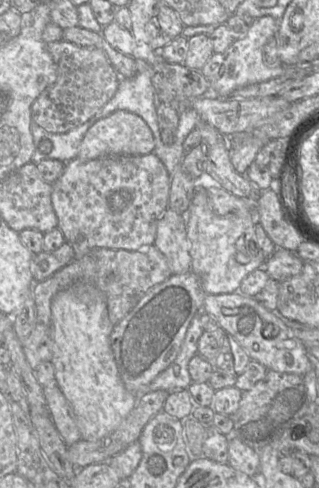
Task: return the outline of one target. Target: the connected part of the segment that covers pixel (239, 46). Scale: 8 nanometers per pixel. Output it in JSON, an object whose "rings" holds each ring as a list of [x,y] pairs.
{"rings":[[[271,16],[255,18],[243,37],[235,40],[224,52],[212,54],[200,69],[200,73],[210,85],[211,93],[219,98],[228,98],[238,88],[264,82],[287,72],[285,71],[286,66],[292,65],[268,66],[263,60],[263,48],[269,38],[276,37],[278,21]]]}

